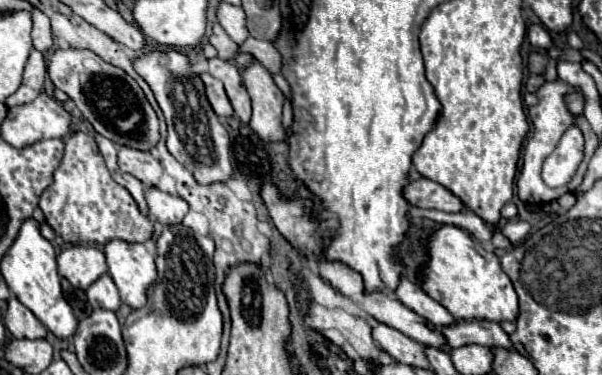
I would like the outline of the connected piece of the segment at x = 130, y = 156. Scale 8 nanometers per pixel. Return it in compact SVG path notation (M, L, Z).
M118 147L118 165L122 171L138 177L144 185L156 187L160 175L164 173L160 161L150 151L140 151L132 147Z

